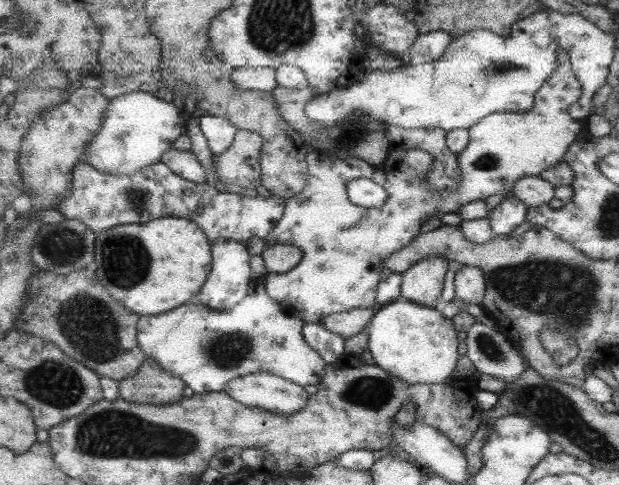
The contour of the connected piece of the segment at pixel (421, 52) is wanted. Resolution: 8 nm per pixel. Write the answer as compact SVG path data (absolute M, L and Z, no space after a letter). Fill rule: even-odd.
M445 31L417 34L417 38L410 48L399 57L402 66L430 63L443 57L452 44L452 36Z

